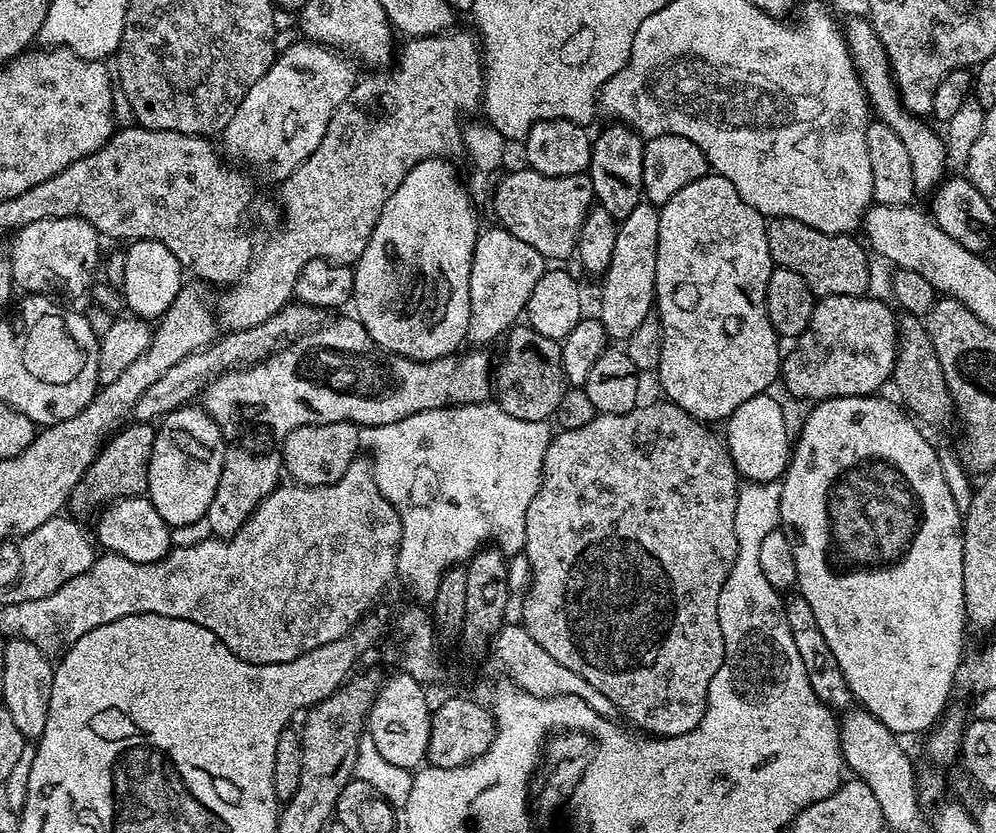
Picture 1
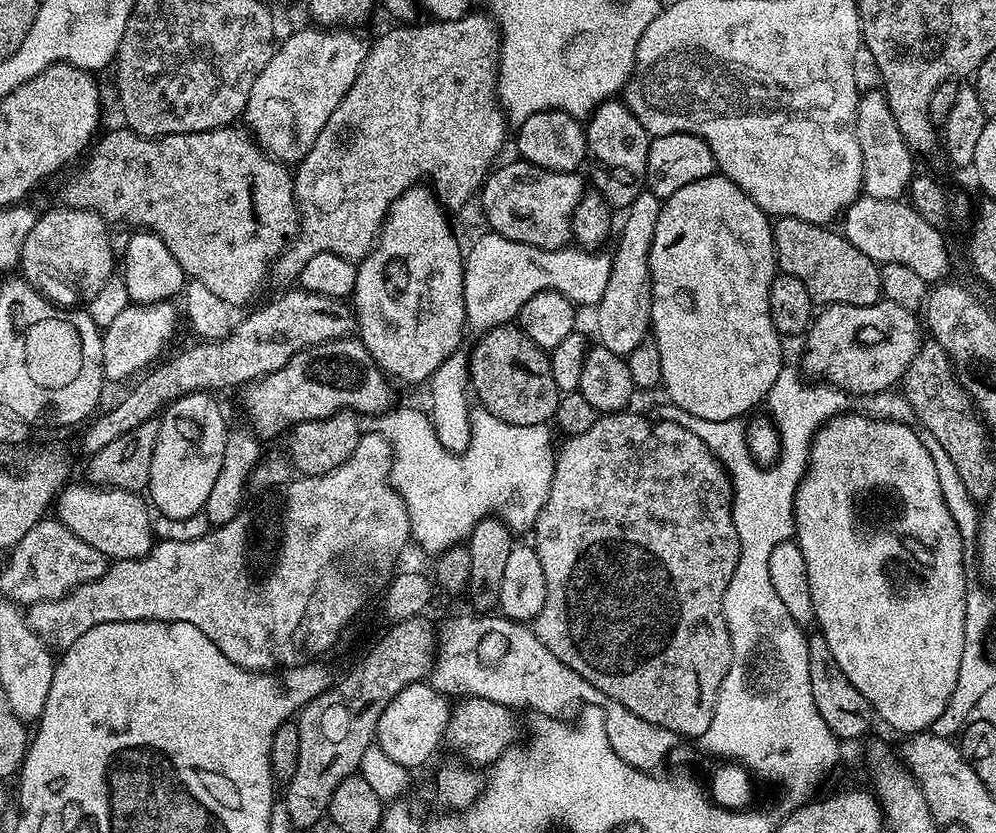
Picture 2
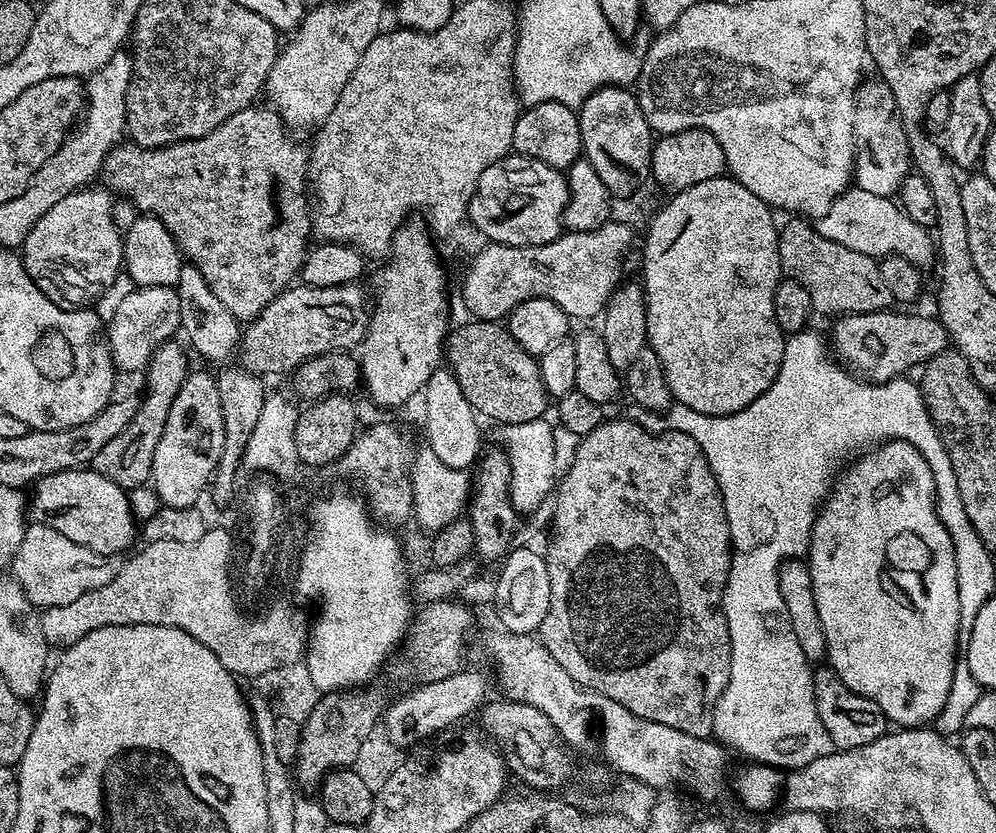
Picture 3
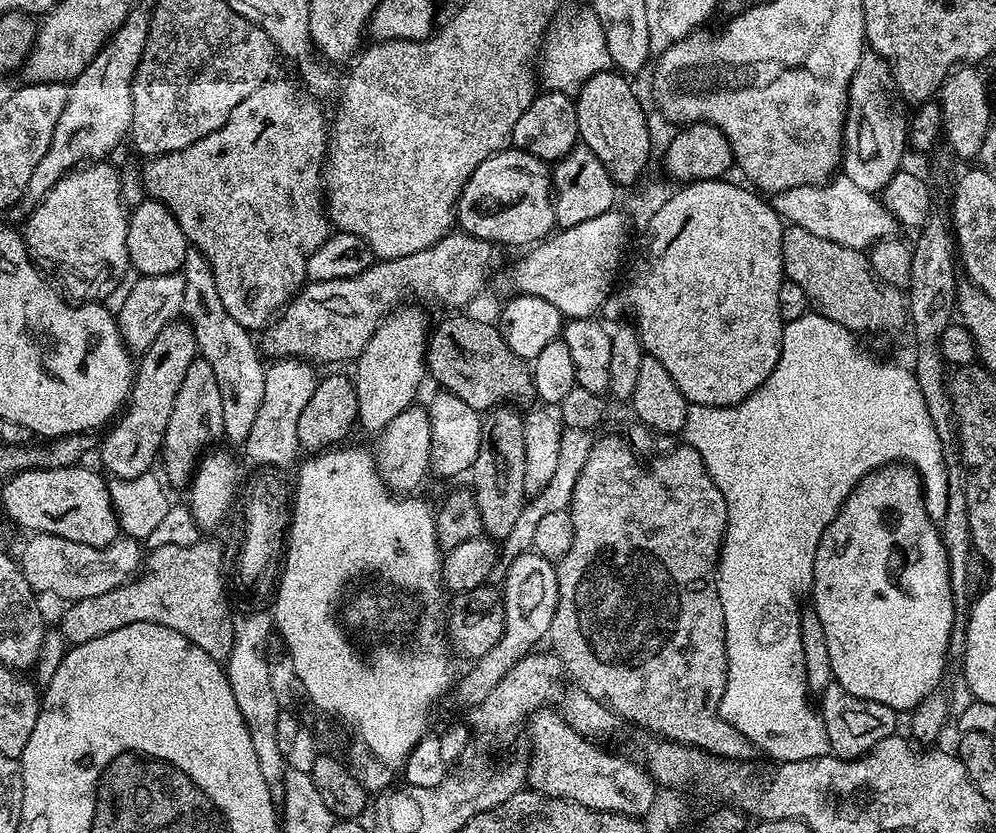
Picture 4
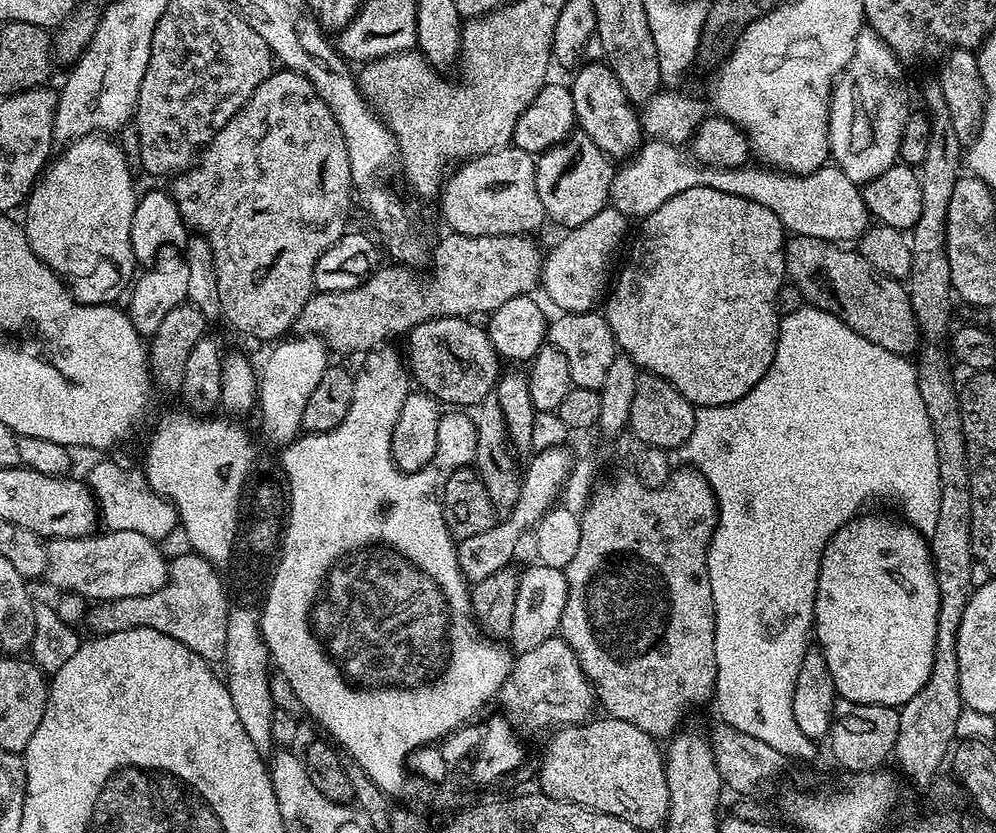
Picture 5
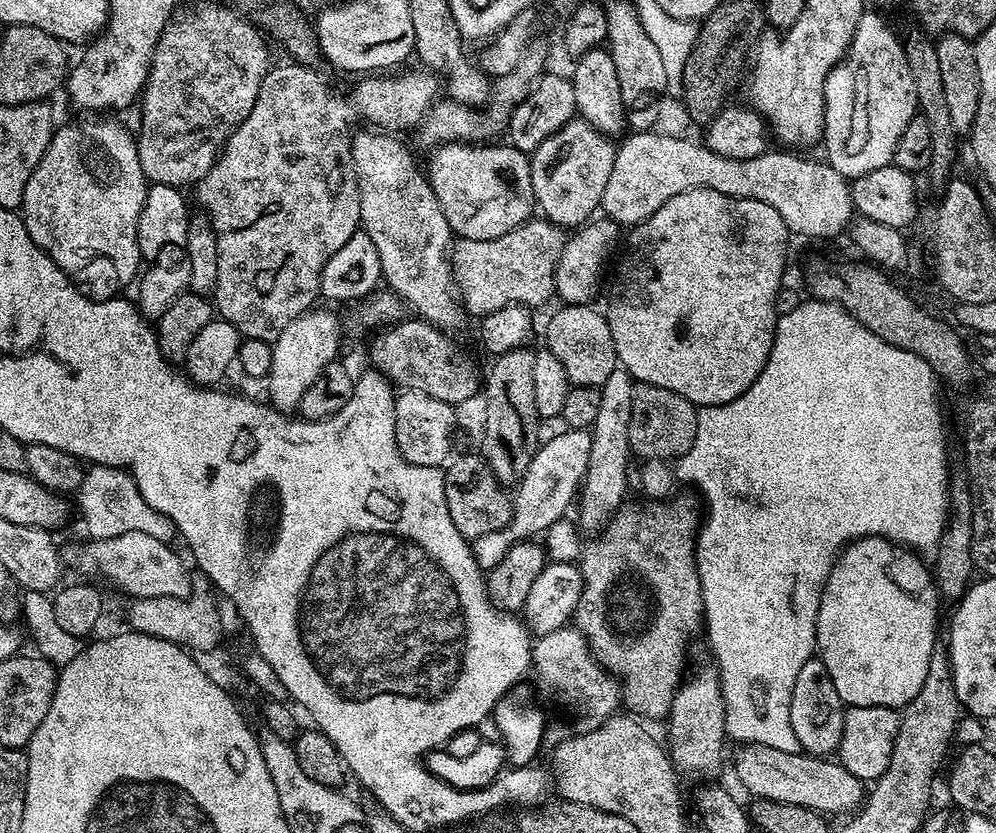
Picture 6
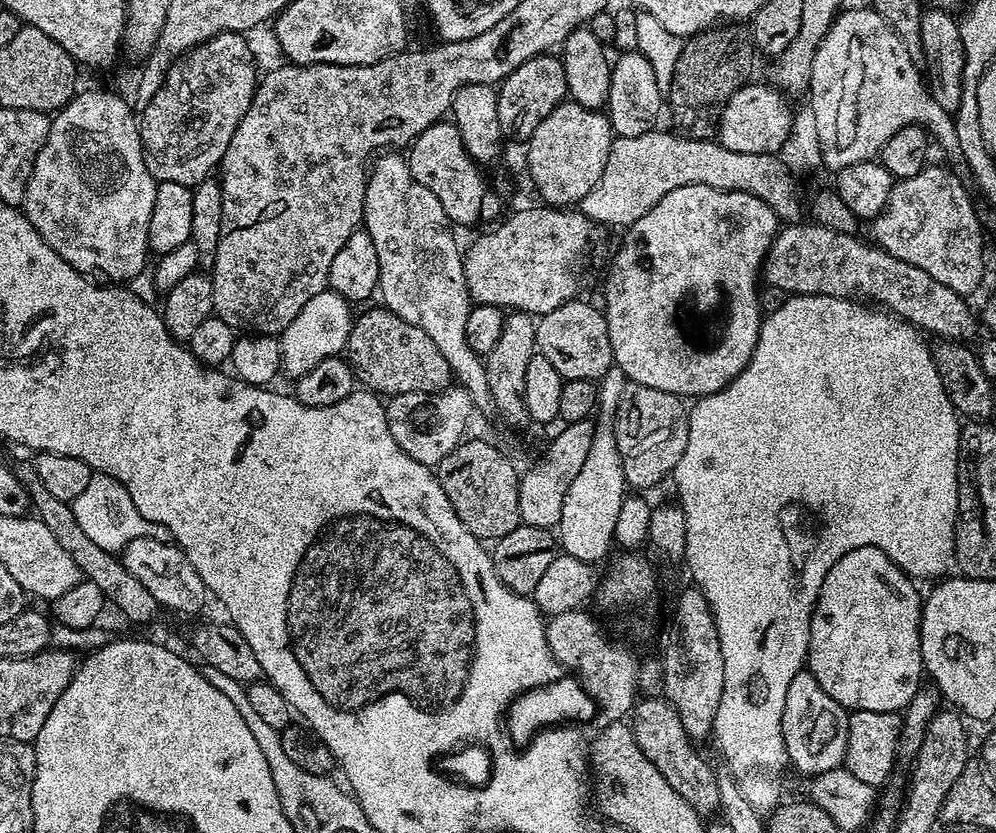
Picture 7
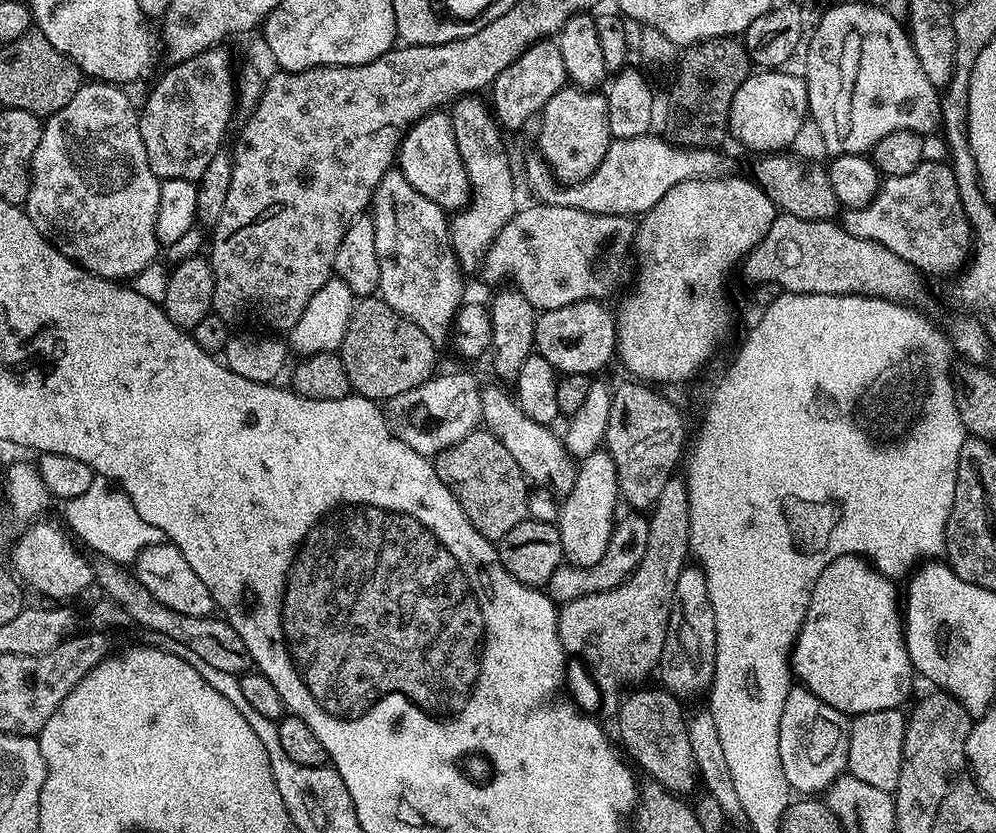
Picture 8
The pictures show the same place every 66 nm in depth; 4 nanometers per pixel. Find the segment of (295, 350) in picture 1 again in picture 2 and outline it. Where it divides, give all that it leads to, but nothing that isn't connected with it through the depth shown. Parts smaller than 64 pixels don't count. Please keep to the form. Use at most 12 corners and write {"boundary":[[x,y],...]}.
{"boundary":[[360,339],[304,348],[243,389],[272,436],[345,410],[389,411],[389,377]]}

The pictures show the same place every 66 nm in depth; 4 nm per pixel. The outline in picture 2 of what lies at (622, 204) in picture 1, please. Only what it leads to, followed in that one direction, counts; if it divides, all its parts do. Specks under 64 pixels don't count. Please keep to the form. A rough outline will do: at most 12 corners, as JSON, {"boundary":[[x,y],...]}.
{"boundary":[[609,98],[585,125],[595,191],[628,209],[646,186],[648,131]]}

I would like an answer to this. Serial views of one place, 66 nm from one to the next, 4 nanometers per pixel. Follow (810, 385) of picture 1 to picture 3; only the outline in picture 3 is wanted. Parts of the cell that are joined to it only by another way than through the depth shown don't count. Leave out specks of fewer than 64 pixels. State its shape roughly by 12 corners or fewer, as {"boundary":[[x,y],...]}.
{"boundary":[[841,316],[830,348],[884,384],[949,349],[937,317]]}

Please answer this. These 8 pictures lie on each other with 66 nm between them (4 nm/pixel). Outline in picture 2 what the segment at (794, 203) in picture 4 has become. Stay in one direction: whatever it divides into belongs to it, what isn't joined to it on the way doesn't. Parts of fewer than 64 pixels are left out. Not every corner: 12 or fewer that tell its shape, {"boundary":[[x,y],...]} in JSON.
{"boundary":[[861,195],[842,235],[875,264],[940,282],[952,260],[911,203]]}

